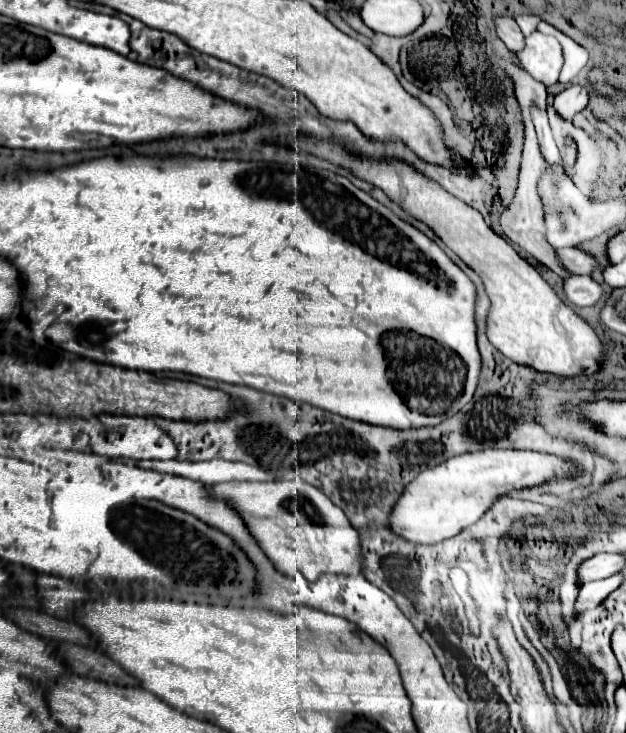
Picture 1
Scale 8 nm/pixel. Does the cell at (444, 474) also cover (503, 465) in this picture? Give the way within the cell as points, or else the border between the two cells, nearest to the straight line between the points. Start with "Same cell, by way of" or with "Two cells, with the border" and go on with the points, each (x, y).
Same cell, by way of (501, 469)

